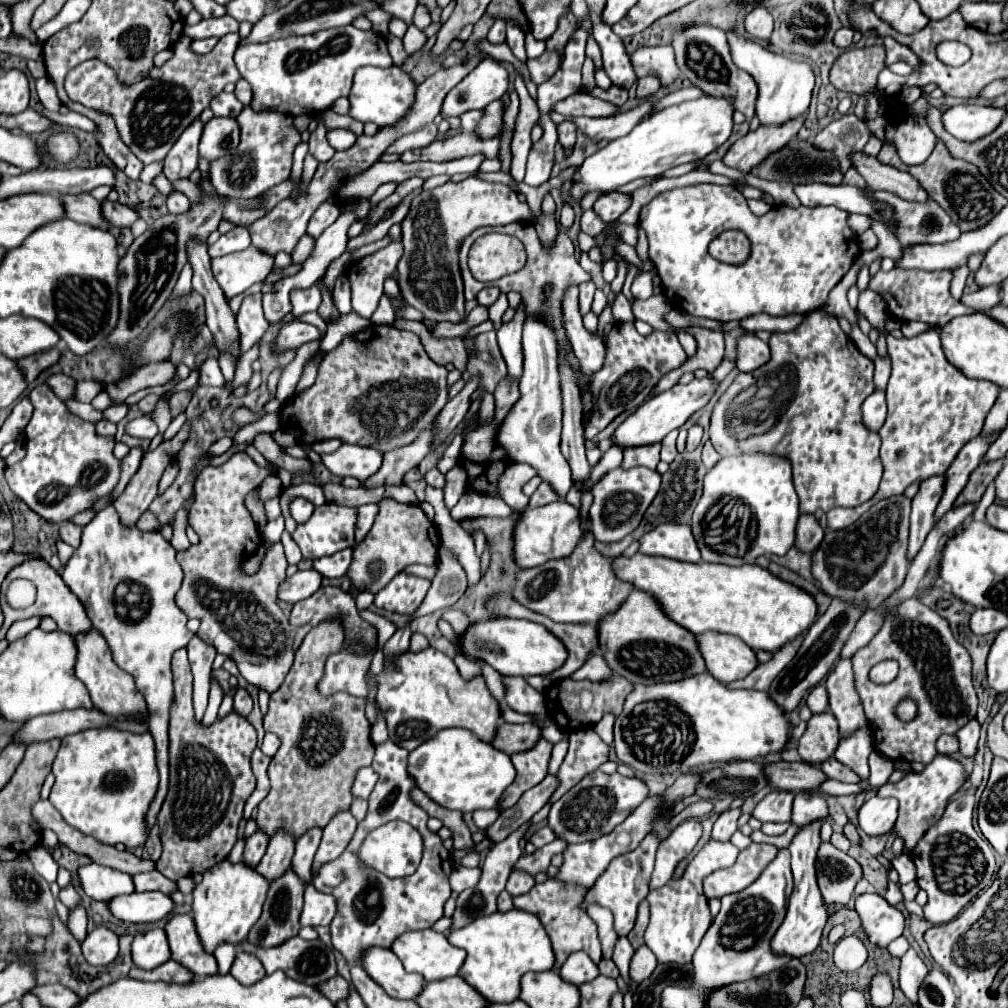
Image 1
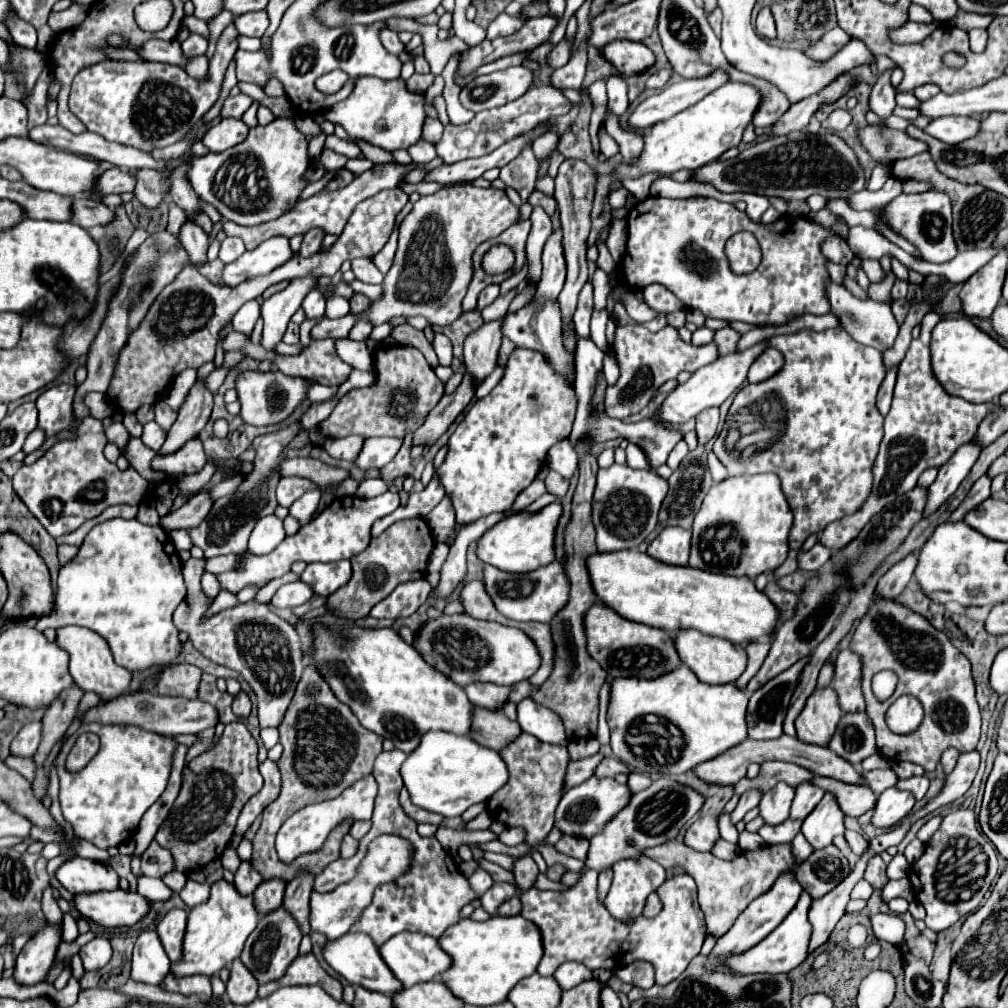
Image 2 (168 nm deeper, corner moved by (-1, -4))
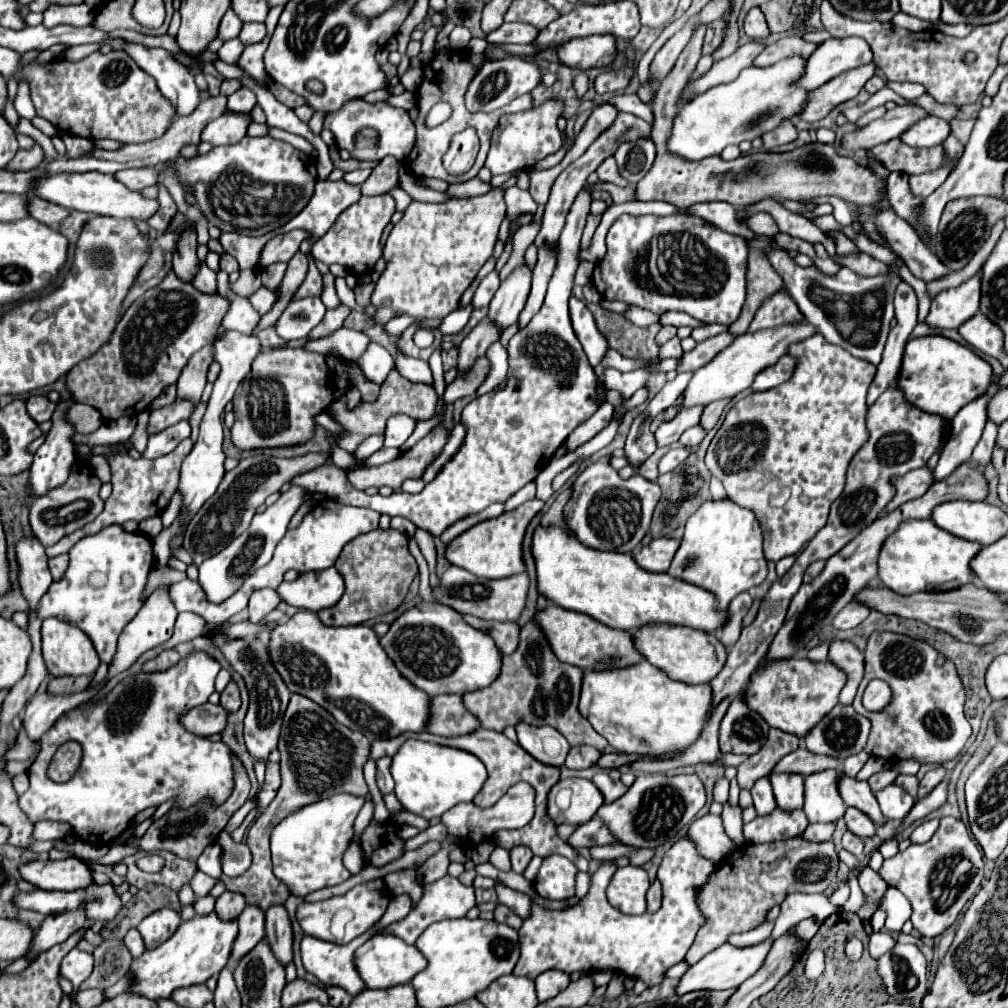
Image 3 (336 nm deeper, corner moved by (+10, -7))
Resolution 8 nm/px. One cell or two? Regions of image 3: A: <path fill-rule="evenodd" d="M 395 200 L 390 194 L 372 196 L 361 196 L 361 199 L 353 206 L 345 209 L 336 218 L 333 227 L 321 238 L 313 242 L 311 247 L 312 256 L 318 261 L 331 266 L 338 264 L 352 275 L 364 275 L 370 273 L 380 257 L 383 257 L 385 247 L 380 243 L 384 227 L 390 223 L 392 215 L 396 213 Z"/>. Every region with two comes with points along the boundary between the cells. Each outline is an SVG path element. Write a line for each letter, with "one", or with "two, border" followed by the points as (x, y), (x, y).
A: one

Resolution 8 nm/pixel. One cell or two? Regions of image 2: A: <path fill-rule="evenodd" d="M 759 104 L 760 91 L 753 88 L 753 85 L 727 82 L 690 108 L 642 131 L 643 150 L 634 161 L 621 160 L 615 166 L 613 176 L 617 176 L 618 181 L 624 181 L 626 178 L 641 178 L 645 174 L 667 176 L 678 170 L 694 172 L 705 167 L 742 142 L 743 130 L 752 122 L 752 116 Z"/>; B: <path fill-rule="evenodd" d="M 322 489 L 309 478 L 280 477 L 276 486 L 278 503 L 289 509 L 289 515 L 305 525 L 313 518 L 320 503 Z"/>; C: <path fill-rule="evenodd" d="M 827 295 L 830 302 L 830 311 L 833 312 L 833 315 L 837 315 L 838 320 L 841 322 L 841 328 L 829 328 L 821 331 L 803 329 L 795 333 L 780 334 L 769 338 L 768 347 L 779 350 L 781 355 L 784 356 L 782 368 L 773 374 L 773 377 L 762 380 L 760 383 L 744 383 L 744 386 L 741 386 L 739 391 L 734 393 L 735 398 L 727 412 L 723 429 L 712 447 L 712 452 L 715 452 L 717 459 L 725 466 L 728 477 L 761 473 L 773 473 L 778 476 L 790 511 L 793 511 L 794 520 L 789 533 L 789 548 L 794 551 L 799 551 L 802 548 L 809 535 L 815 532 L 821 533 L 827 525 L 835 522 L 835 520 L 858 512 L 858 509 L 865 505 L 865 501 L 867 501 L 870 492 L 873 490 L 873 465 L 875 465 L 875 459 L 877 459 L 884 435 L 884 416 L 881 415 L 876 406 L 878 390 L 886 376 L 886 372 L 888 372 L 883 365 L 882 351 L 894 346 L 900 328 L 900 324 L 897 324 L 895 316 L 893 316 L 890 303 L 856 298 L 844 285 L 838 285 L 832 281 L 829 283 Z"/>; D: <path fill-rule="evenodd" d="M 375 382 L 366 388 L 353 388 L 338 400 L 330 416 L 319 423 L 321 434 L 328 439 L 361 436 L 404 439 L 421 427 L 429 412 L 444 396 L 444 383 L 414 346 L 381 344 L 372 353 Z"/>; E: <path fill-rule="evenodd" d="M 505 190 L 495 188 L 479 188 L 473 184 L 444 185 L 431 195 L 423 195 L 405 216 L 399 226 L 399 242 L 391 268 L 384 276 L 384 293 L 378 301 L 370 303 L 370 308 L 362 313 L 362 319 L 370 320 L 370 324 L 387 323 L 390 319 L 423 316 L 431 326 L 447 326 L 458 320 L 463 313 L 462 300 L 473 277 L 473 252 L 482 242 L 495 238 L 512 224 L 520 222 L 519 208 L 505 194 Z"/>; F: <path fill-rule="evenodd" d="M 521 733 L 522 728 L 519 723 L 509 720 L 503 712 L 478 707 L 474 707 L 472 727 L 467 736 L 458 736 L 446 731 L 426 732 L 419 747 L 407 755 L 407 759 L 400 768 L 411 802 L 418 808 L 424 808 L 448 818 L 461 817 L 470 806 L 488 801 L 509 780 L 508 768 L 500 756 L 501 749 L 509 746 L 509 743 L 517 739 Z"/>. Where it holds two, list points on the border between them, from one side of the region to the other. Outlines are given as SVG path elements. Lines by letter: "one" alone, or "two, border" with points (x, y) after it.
A: one
B: two, border (321, 491), (318, 489), (308, 490), (289, 508)
C: two, border (841, 327), (857, 342), (872, 346), (881, 351)
D: one
E: one
F: two, border (468, 735), (481, 745), (494, 749), (499, 753)

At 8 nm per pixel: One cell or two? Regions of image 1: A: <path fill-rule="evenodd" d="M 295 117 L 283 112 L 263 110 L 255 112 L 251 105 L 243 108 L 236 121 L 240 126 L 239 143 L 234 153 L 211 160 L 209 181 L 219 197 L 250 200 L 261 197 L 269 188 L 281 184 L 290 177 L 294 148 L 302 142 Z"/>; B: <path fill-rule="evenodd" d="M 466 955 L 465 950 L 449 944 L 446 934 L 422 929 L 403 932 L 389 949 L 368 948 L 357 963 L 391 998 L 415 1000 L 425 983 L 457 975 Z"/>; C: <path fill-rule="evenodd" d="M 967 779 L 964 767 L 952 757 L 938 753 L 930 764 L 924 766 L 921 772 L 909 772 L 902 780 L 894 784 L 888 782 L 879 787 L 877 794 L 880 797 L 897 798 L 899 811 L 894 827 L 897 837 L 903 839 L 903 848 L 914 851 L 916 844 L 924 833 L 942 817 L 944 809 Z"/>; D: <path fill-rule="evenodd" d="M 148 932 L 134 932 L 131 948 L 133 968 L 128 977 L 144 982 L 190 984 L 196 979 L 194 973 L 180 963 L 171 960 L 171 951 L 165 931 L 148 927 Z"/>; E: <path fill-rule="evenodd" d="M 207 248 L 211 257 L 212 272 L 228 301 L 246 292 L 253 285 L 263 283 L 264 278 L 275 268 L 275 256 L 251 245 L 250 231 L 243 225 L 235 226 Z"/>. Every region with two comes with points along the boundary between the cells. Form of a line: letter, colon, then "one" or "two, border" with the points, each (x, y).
A: one
B: two, border (389, 948), (406, 971), (420, 975), (425, 982)
C: one
D: two, border (170, 959), (150, 969), (143, 969), (136, 965), (133, 966)
E: two, border (250, 245), (244, 249), (211, 259)

